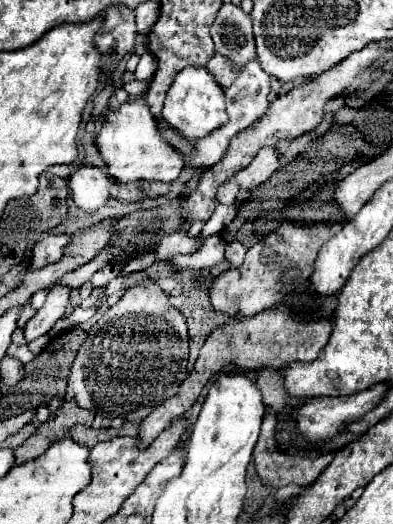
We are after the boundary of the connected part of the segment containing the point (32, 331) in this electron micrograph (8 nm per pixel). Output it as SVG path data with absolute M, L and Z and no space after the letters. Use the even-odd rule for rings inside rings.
M54 284L48 290L48 298L46 304L28 320L26 328L24 328L24 338L26 344L34 342L36 338L48 334L48 330L66 314L66 308L70 306L70 288Z

